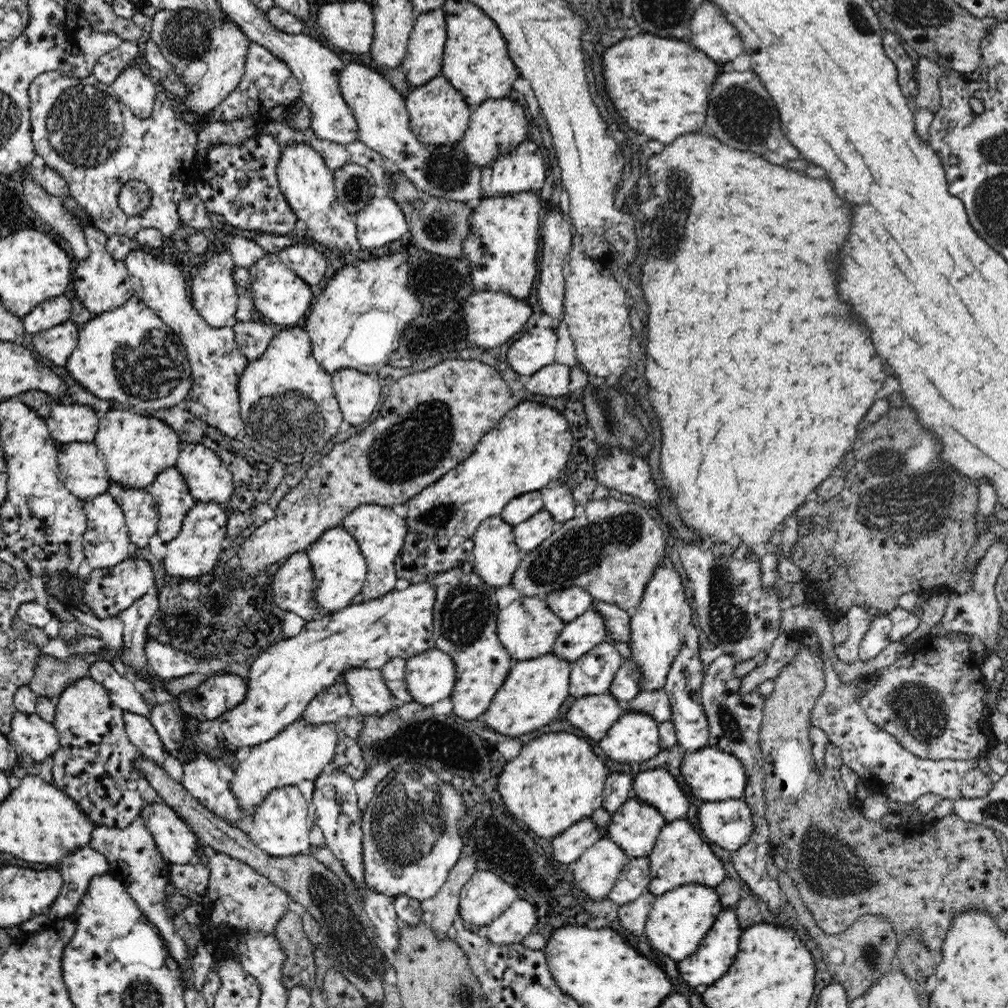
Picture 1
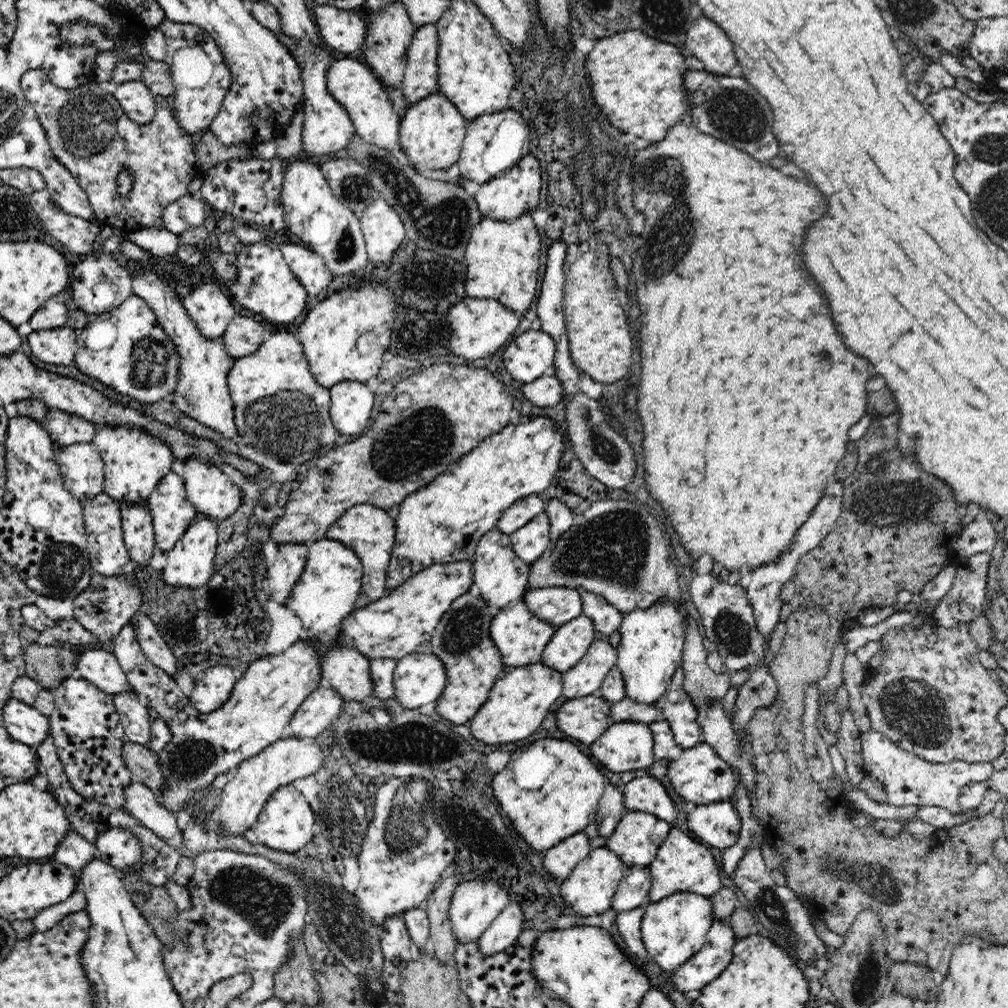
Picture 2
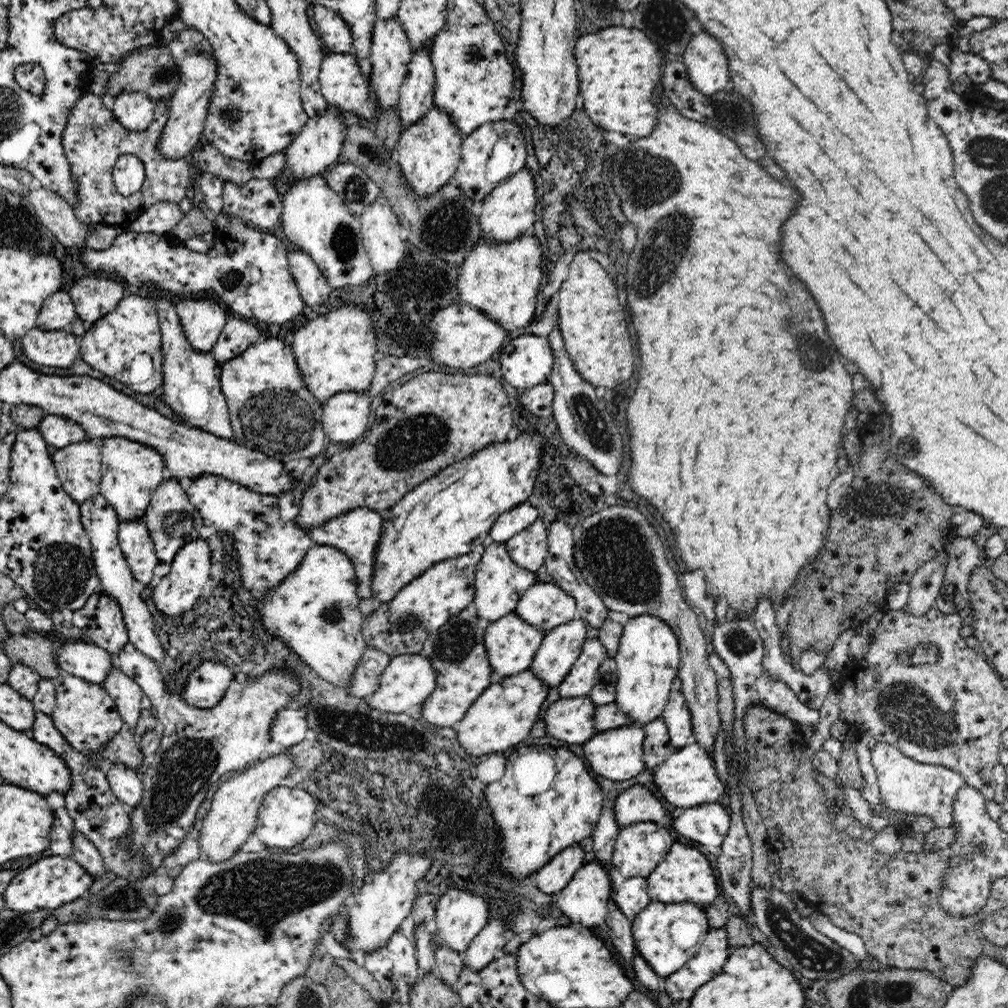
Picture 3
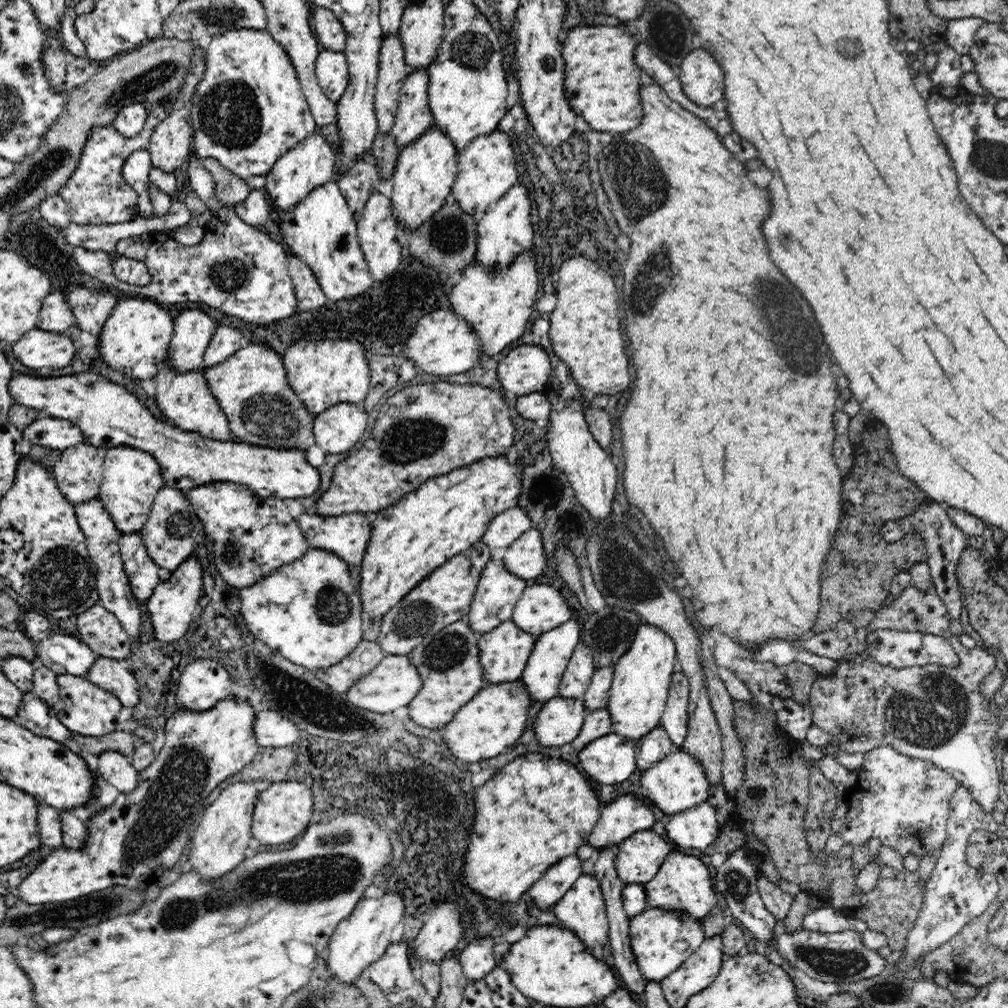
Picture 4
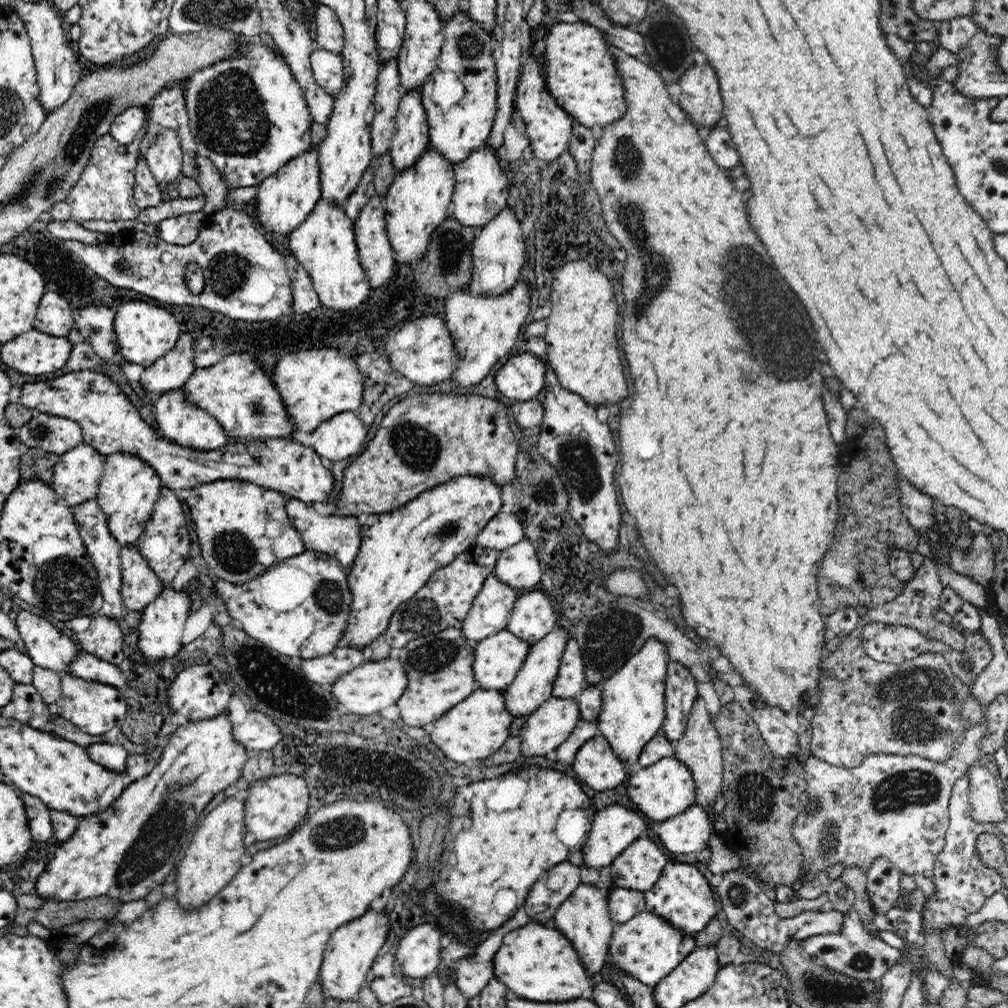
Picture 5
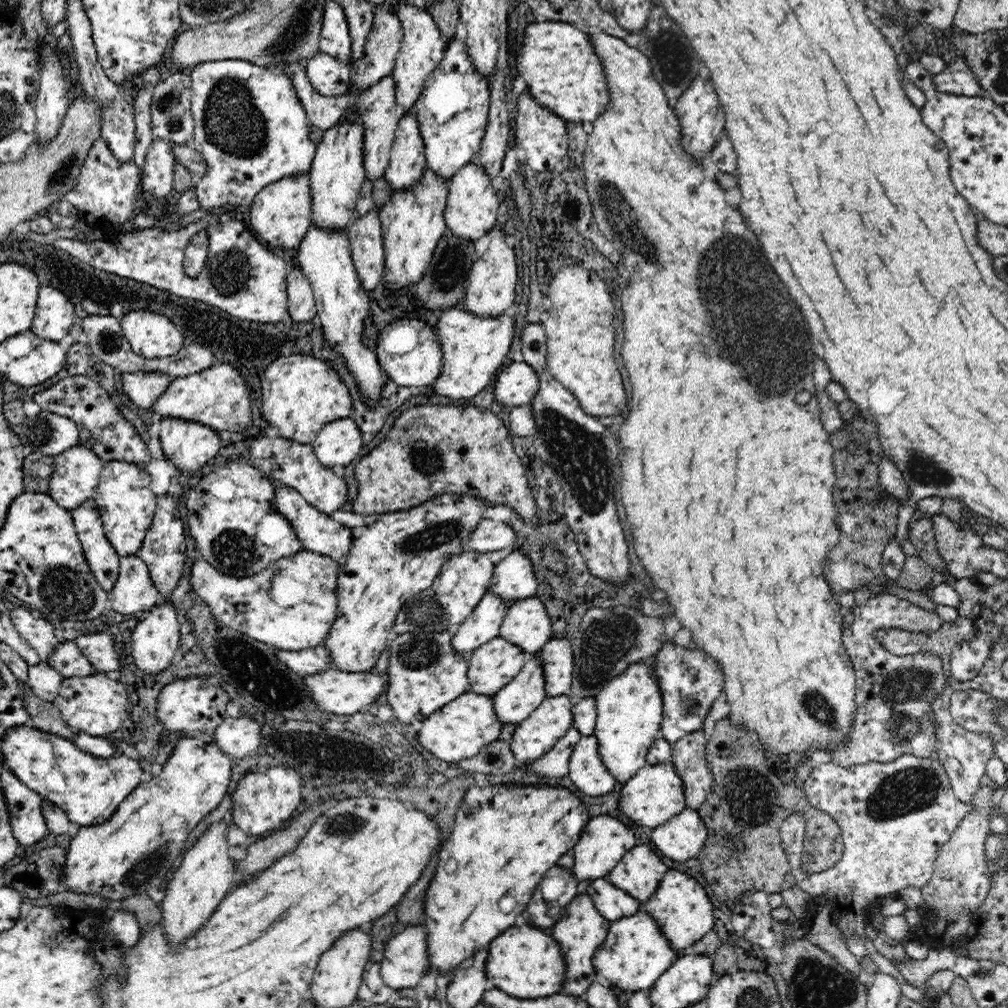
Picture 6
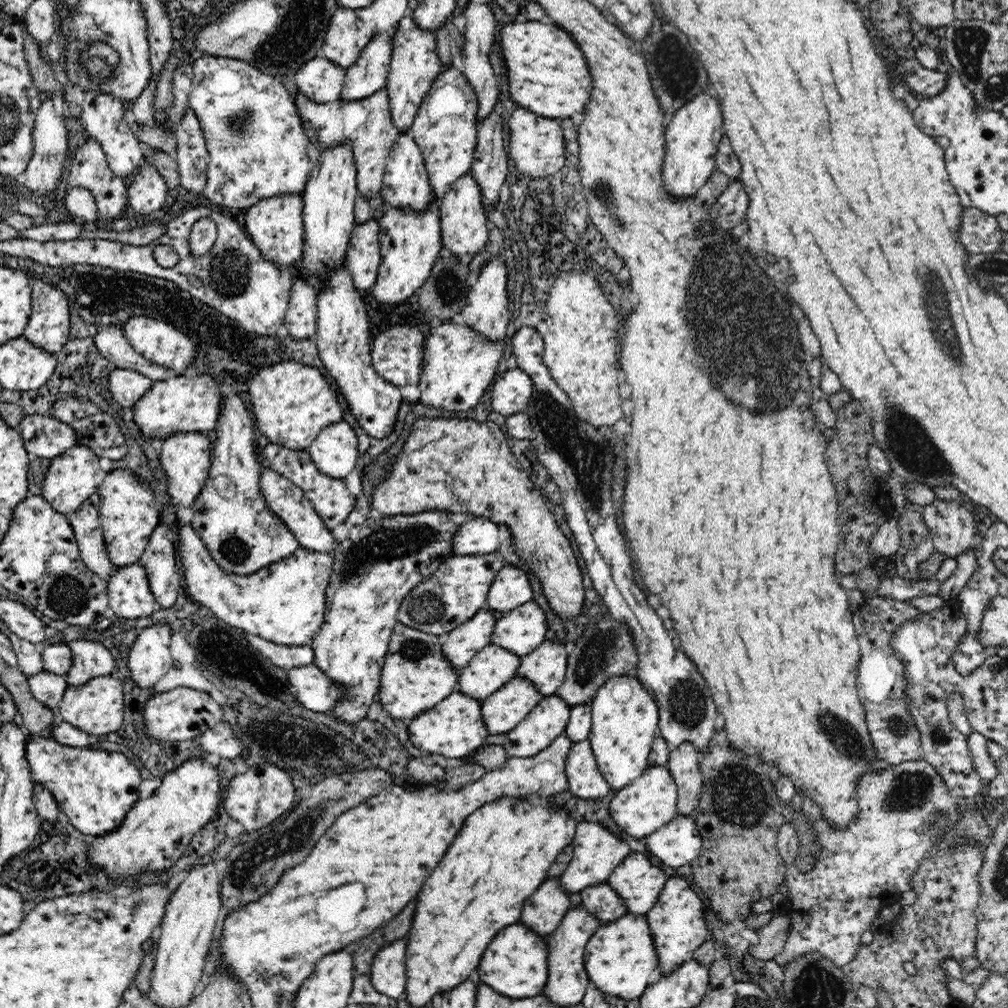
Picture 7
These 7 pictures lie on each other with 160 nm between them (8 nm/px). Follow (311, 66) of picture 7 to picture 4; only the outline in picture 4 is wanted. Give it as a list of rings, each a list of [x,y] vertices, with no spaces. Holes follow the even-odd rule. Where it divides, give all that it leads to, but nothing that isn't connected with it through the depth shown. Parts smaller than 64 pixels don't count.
[[[320,50],[315,62],[315,75],[324,94],[338,104],[349,83],[345,53]]]

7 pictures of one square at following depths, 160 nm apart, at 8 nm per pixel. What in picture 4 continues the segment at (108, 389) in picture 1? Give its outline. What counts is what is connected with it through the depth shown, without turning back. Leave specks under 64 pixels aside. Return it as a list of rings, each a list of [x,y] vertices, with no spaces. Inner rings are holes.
[[[126,298],[116,303],[112,314],[104,322],[96,349],[106,365],[132,381],[141,382],[156,376],[168,353],[173,332],[174,316],[164,306],[138,298]]]

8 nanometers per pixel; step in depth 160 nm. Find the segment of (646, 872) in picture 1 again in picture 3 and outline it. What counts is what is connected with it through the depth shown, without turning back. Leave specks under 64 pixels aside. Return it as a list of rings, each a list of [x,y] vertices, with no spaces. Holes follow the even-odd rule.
[[[643,876],[618,878],[614,886],[612,900],[622,913],[629,918],[633,918],[652,901],[647,891],[647,878]]]

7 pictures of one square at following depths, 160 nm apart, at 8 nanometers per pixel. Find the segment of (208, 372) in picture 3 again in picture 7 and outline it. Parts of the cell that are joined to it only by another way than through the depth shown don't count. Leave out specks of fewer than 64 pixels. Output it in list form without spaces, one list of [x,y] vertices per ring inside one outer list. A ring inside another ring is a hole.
[[[198,432],[175,433],[170,437],[162,438],[159,460],[168,477],[168,492],[176,506],[190,508],[204,488],[204,483],[209,477],[211,466],[213,438],[211,434]]]

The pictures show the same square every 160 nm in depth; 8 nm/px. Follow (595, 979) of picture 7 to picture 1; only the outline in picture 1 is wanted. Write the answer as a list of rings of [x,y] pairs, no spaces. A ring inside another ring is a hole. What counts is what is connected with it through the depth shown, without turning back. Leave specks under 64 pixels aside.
[[[697,882],[676,886],[655,897],[647,918],[644,936],[648,936],[648,940],[652,942],[652,946],[656,950],[660,950],[660,952],[668,954],[672,960],[680,962],[688,954],[696,952],[696,948],[712,929],[716,917],[722,909],[723,906],[715,888]]]

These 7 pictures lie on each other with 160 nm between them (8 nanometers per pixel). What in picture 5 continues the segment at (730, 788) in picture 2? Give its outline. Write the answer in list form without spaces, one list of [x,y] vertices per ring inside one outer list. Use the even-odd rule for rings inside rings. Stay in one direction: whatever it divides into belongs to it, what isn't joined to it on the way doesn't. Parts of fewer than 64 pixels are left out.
[[[664,757],[642,768],[638,774],[628,779],[628,794],[632,805],[643,816],[648,816],[656,822],[676,816],[695,805],[696,783],[690,769],[681,760],[674,757]]]

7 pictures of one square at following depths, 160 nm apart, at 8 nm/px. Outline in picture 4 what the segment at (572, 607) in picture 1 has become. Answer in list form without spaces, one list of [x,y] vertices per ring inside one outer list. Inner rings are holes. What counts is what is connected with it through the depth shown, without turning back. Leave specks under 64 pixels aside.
[[[531,582],[518,599],[511,619],[518,629],[538,637],[574,618],[564,590]]]

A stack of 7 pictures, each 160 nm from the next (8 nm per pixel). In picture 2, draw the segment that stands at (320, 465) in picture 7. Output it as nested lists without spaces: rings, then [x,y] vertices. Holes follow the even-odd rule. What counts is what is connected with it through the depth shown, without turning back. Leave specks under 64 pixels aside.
[[[342,380],[329,388],[330,416],[340,434],[360,434],[372,418],[375,392],[364,382]]]

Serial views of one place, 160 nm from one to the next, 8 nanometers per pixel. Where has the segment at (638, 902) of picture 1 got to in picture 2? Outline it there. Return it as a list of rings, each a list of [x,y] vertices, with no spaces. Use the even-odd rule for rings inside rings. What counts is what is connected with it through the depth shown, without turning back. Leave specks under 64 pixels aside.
[[[646,904],[632,908],[632,910],[616,911],[616,923],[619,934],[626,940],[626,946],[630,952],[634,952],[640,960],[648,960],[649,952],[641,937],[642,917],[646,910]]]

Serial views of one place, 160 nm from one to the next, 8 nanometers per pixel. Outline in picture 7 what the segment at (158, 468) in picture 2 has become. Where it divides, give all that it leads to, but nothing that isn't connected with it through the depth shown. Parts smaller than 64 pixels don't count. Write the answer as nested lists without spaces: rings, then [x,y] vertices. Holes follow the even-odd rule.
[[[115,468],[106,473],[96,488],[100,497],[100,524],[108,556],[114,566],[138,563],[154,529],[161,522],[158,500],[148,481],[128,468]]]

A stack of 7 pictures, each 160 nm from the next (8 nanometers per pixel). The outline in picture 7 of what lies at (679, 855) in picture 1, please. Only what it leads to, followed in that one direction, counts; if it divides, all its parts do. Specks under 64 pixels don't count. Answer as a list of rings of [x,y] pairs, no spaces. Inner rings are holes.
[[[669,877],[658,896],[658,900],[656,900],[656,904],[646,912],[649,929],[654,932],[651,936],[659,958],[659,969],[662,975],[693,958],[693,952],[710,937],[708,923],[704,917],[702,899],[690,886],[692,886],[692,882],[688,884],[684,878]]]

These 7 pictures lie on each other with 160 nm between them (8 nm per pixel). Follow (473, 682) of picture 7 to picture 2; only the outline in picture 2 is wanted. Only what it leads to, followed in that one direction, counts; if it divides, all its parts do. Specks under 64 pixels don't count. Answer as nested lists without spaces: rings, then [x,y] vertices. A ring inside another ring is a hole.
[[[523,598],[510,602],[503,606],[491,620],[490,637],[492,637],[494,645],[498,647],[498,651],[502,653],[502,663],[506,669],[540,663],[543,652],[557,629],[552,623],[546,622],[530,612],[526,603]]]

